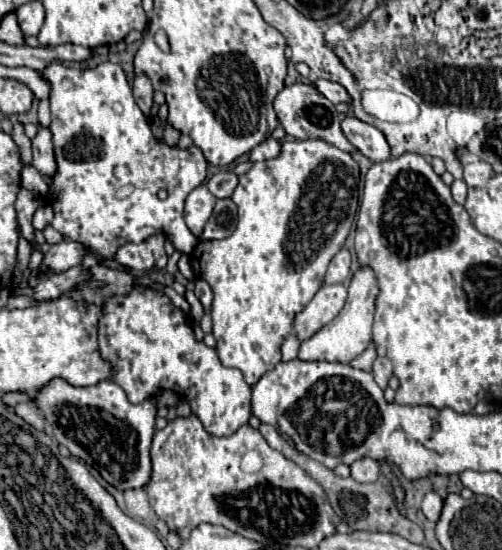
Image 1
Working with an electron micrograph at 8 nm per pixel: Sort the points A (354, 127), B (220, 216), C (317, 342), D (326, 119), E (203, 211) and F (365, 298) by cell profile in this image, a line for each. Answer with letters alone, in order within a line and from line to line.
A
B
C F
D
E

